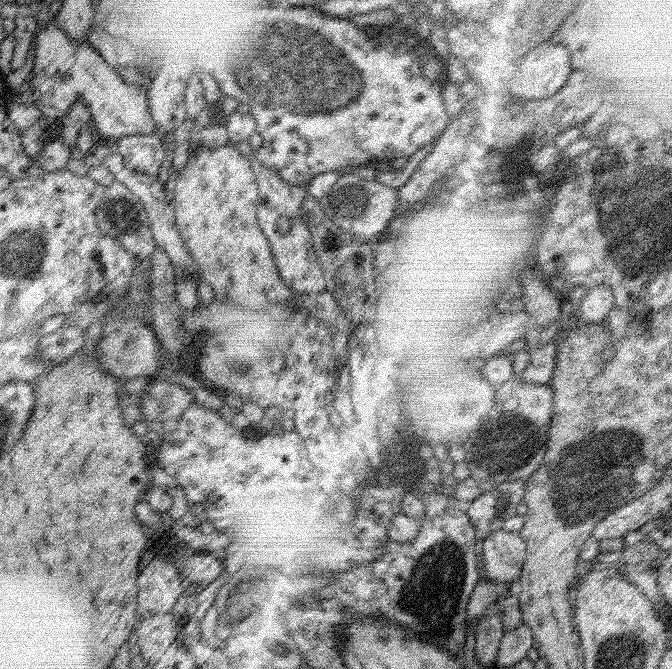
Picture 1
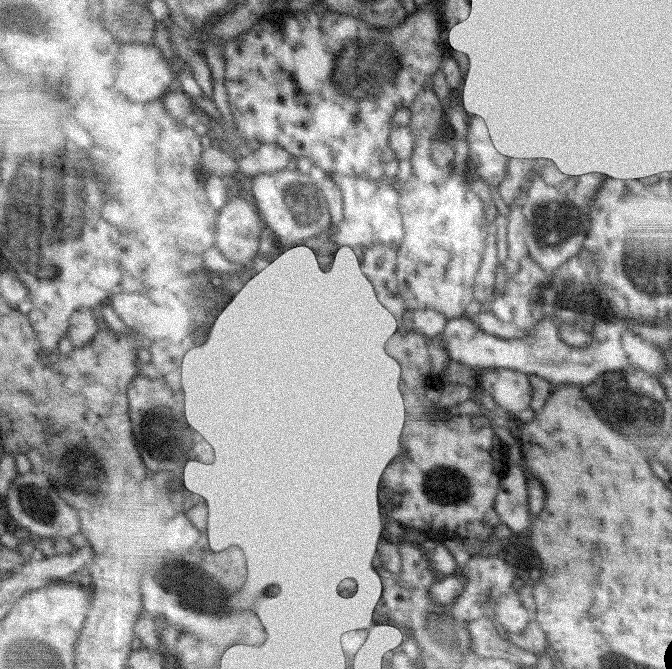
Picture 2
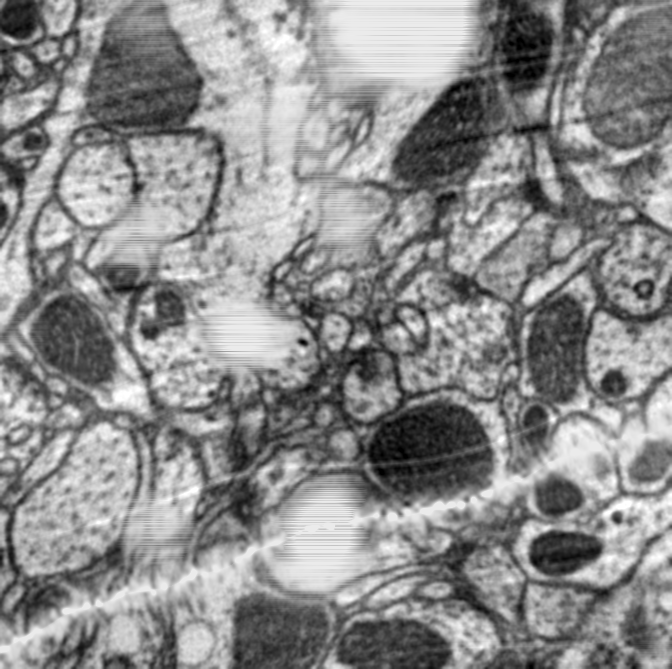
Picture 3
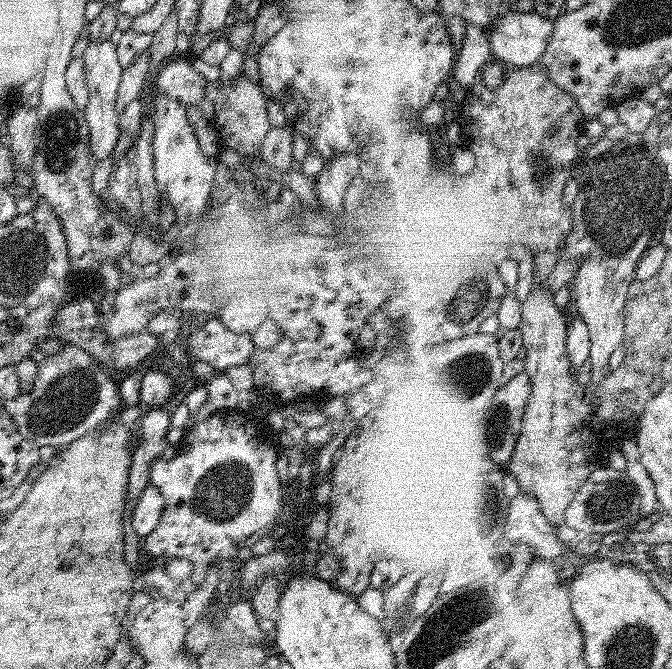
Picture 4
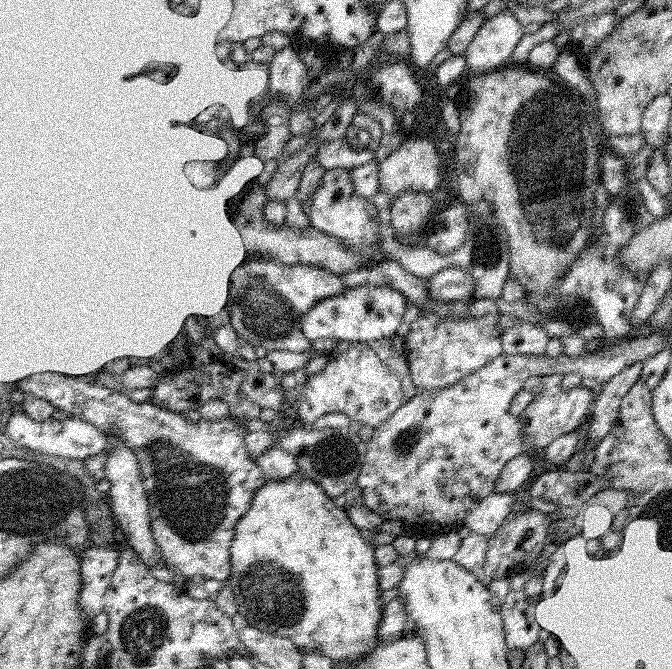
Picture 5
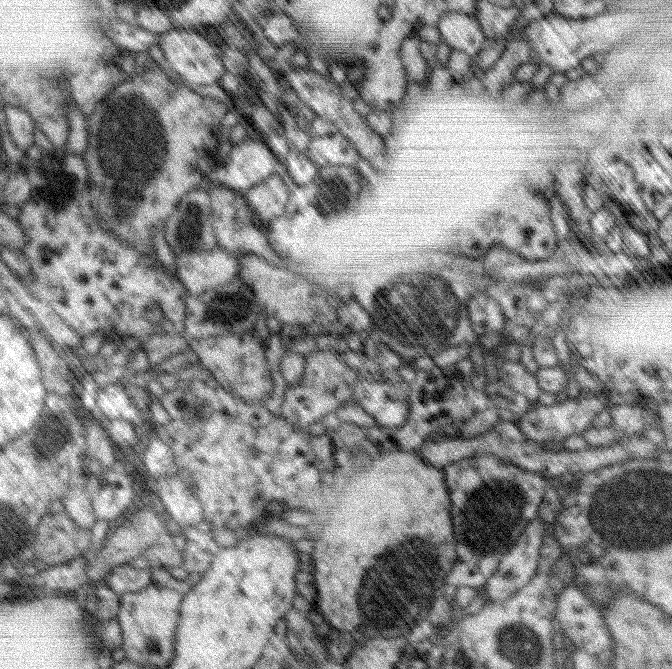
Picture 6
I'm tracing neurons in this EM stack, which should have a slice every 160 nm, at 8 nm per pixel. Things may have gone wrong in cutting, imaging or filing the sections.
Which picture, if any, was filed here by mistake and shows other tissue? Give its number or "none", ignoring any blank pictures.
3

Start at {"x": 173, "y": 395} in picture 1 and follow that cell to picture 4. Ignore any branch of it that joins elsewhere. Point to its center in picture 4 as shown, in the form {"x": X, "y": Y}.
{"x": 156, "y": 389}

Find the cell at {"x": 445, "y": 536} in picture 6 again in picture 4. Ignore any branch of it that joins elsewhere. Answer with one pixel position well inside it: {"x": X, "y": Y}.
{"x": 343, "y": 662}

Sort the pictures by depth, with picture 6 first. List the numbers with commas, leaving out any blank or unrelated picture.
6, 5, 4, 2, 1

